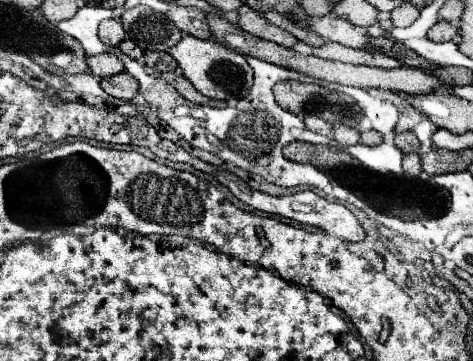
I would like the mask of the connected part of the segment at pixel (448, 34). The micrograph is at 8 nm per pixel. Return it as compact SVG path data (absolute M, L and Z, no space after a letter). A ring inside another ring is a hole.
M439 21L439 23L435 23L435 25L429 29L427 37L429 37L431 41L453 41L453 39L457 37L457 27L451 25L451 23Z

